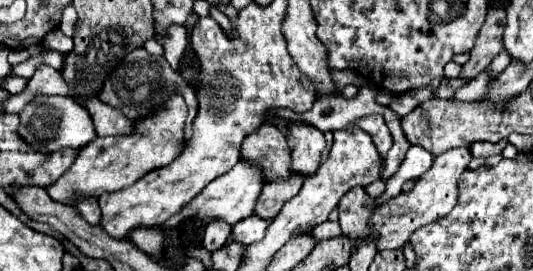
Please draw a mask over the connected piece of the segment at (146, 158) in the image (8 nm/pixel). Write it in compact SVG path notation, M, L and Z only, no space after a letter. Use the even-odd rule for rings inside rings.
M172 95L166 101L166 109L158 113L156 117L148 117L144 121L136 123L136 133L130 137L96 137L88 145L84 145L74 161L74 165L46 191L56 197L60 203L70 203L74 193L82 195L102 195L104 191L118 191L132 183L136 183L140 177L144 177L148 171L168 165L174 161L174 157L180 153L180 143L184 141L184 121L186 121L188 109L182 99L182 95Z

